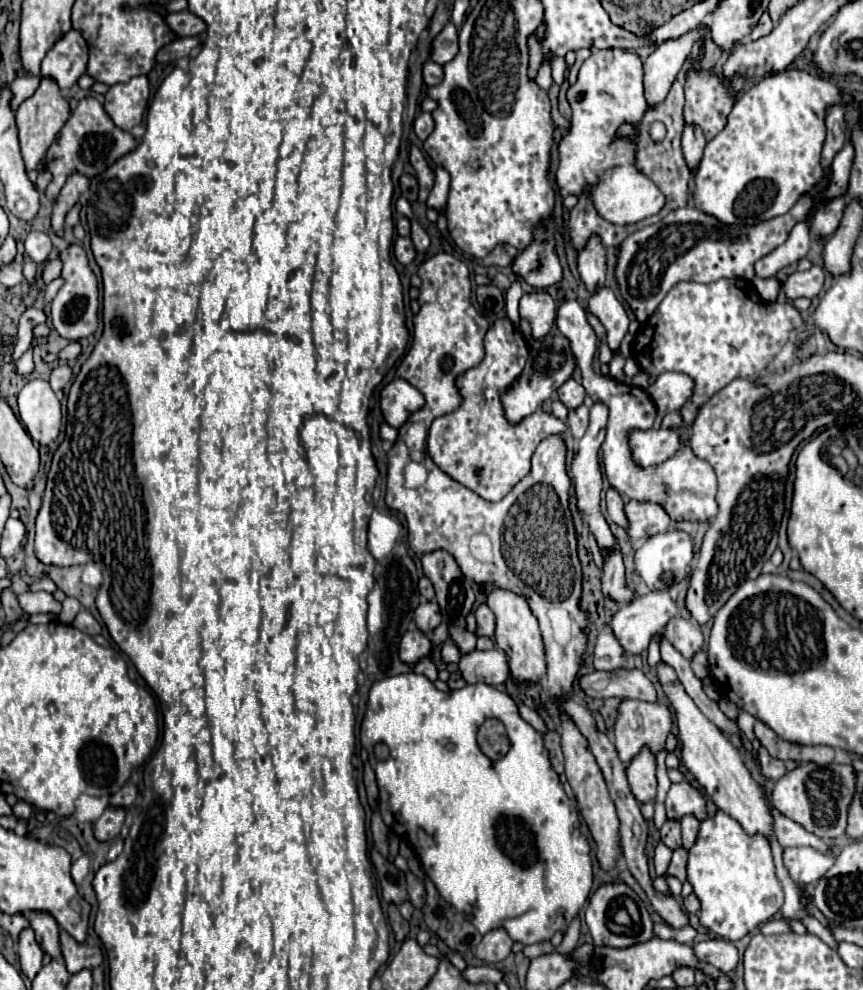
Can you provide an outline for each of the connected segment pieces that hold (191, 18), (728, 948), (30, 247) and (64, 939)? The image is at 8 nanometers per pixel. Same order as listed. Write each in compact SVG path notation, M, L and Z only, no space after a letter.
M189 11L171 13L171 15L165 17L165 23L175 33L175 37L197 37L205 31L203 21L197 15L189 13Z
M711 939L711 941L697 943L695 955L701 961L707 961L713 967L721 969L723 973L733 971L739 963L739 953L737 953L735 945L731 941L725 941L725 939Z
M31 231L25 239L25 251L31 255L31 259L39 265L45 263L53 251L51 239L47 233L39 233L39 231Z
M61 931L61 951L67 965L67 971L79 973L83 969L95 969L103 961L103 953L99 947L89 947L85 943L77 943L67 931Z

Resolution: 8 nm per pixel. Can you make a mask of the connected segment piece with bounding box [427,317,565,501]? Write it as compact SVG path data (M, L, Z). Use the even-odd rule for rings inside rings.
M507 317L495 319L491 323L491 327L487 329L487 335L485 335L485 357L483 357L483 361L479 365L463 371L455 381L455 385L459 389L459 395L461 395L461 405L453 413L437 417L431 423L431 429L429 429L427 453L435 461L435 465L441 471L445 471L451 479L459 481L467 489L481 495L485 501L501 501L525 475L529 475L531 457L533 457L537 445L545 437L563 435L563 431L565 431L563 421L559 421L557 417L553 417L549 413L543 413L543 411L537 411L537 413L529 415L529 419L523 419L517 427L513 427L501 411L501 401L499 401L501 387L509 387L509 383L513 383L513 379L517 379L517 375L523 371L523 365L527 361L527 353L529 353L529 347L527 347L527 341L525 341L521 329L513 327L513 323L509 323Z

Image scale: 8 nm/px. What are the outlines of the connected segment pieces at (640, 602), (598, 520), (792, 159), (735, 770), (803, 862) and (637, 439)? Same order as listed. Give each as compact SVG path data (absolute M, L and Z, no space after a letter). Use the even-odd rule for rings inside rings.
M653 591L653 593L647 593L647 595L641 595L641 597L635 597L629 605L621 605L615 615L609 619L609 627L615 635L615 639L621 643L623 651L625 651L625 657L635 657L635 655L643 655L647 651L647 645L649 645L649 639L663 631L663 625L671 619L671 617L677 617L679 611L677 611L677 605L673 601L673 597L669 595L669 591Z
M595 401L591 407L591 419L589 419L589 427L585 437L579 441L579 449L573 455L571 461L571 473L573 473L573 485L575 485L575 495L577 495L577 507L581 511L581 517L585 521L585 525L591 529L599 549L603 555L607 555L607 551L619 551L619 541L613 537L613 531L609 529L603 513L601 513L601 491L603 491L603 473L601 473L601 463L599 463L599 451L605 439L605 427L607 427L607 417L609 417L609 409L605 403Z
M795 69L769 75L753 85L733 105L725 129L705 147L703 159L695 173L693 201L697 209L713 215L725 225L755 225L785 215L797 203L797 199L809 193L825 175L821 167L821 149L825 141L825 107L829 103L841 103L843 97L847 95L841 95L831 81ZM767 181L771 181L777 189L773 199L769 199L769 195L765 193Z
M659 663L657 673L675 711L675 721L679 727L679 743L681 743L681 763L689 769L689 773L695 775L703 791L715 801L719 809L723 809L727 815L737 819L749 835L763 835L767 841L771 841L775 837L773 815L765 803L761 789L745 769L739 751L725 739L725 735L719 731L717 725L705 719L705 715L685 693L681 683L677 683L677 675L669 665Z
M795 847L783 851L783 863L795 883L815 883L833 865L835 857L821 853L813 847Z
M649 429L633 431L633 435L629 435L629 445L639 465L657 465L677 451L679 439L671 429Z

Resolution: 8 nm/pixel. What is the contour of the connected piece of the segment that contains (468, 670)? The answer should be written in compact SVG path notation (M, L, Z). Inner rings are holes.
M501 649L473 651L473 655L463 655L459 661L459 671L463 679L471 685L503 685L509 677L507 655Z

